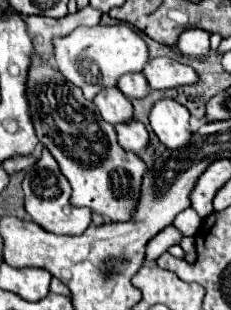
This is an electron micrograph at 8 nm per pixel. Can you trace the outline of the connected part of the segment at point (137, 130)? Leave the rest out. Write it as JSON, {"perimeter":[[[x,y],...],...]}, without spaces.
{"perimeter":[[[130,120],[130,122],[124,122],[122,126],[114,126],[114,128],[116,128],[116,134],[118,134],[118,144],[124,150],[138,154],[142,148],[146,148],[148,132],[146,132],[142,122]]]}

